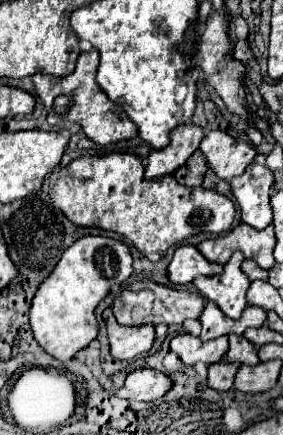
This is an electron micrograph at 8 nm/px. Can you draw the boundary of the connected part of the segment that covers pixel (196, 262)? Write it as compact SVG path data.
M179 246L169 264L169 280L175 286L189 284L201 274L215 276L219 272L223 272L223 266L205 260L195 246Z

